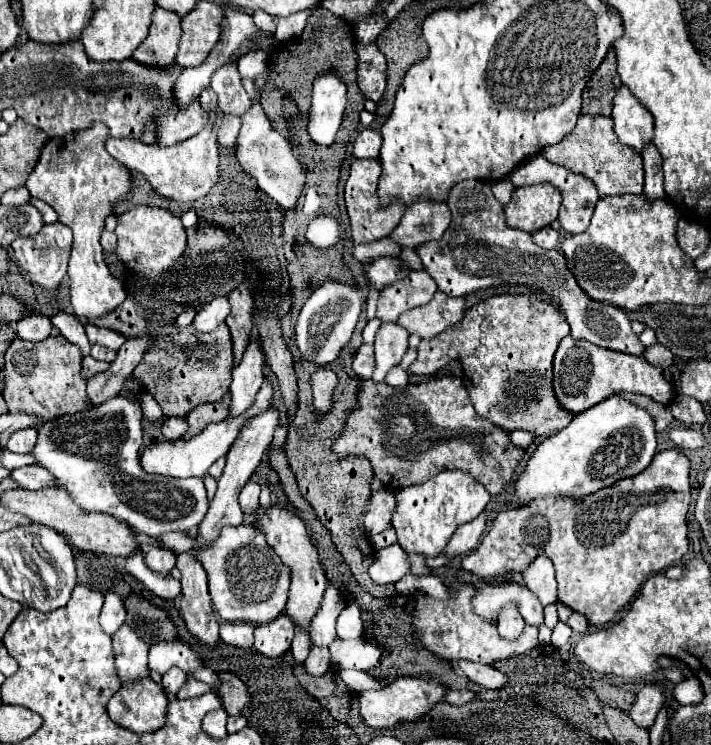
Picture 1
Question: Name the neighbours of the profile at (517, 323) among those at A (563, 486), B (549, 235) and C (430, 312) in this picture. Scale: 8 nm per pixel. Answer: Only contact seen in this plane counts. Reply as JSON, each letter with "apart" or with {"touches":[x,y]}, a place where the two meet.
{"A":{"touches":[562,428]},"B":"apart","C":{"touches":[448,326]}}

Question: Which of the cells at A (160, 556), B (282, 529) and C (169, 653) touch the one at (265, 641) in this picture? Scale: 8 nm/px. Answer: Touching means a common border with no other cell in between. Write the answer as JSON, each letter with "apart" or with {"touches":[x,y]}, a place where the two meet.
{"A":"apart","B":{"touches":[290,618]},"C":"apart"}

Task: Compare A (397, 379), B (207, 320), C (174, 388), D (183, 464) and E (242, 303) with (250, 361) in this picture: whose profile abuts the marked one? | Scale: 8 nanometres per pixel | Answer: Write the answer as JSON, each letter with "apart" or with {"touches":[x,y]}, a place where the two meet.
{"A":"apart","B":"apart","C":{"touches":[231,378]},"D":{"touches":[250,406]},"E":{"touches":[244,351]}}

